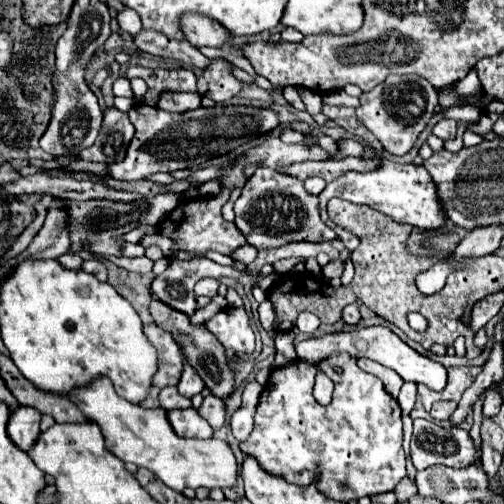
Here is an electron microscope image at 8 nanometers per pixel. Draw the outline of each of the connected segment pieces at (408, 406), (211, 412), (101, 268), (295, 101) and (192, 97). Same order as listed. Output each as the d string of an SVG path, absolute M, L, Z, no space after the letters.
M403 384L397 400L399 400L399 406L403 410L403 414L409 414L413 410L413 404L415 404L415 394L417 394L417 386L415 384Z
M207 396L205 400L203 400L203 404L201 404L201 408L199 408L199 414L211 424L211 428L213 430L217 430L217 428L221 428L223 424L225 424L225 402L221 400L221 398L217 398L217 396Z
M85 260L81 268L83 268L85 272L89 272L89 274L93 274L93 276L95 276L97 280L101 280L101 282L107 280L107 268L105 268L105 264L103 264L101 260Z
M285 88L285 100L289 104L293 104L297 110L305 110L305 104L301 100L301 94L299 94L299 88Z
M163 92L157 106L167 112L187 112L201 106L201 96L189 92Z

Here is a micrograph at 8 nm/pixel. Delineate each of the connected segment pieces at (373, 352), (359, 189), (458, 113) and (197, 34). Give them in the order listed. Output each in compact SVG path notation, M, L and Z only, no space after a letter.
M359 326L357 330L351 332L333 332L333 334L325 334L321 338L309 338L303 340L299 344L295 344L297 348L297 357L299 360L305 360L309 364L319 364L321 360L325 360L331 354L337 352L347 352L355 358L371 358L391 370L395 370L405 382L415 382L415 384L425 384L431 390L441 392L447 384L447 370L443 364L415 352L413 348L409 348L397 334L393 334L389 328L385 326Z
M365 146L361 160L369 160L369 158L375 158L379 162L379 166L375 170L345 172L337 180L333 180L329 186L325 186L325 190L317 196L319 206L325 208L327 200L337 196L337 198L343 198L343 200L349 200L349 202L355 202L355 204L371 206L373 210L379 210L381 214L393 218L395 222L407 222L407 224L423 228L423 230L435 230L435 228L445 224L445 214L443 214L441 204L437 200L435 184L433 184L429 172L423 166L395 164L387 158L379 158L373 148Z
M451 106L445 110L445 116L447 118L455 118L455 120L461 120L461 122L475 122L475 118L483 114L481 108L477 106Z
M187 14L185 18L181 18L181 26L187 42L197 48L203 48L203 46L223 48L233 40L227 28L223 28L219 22L201 14Z

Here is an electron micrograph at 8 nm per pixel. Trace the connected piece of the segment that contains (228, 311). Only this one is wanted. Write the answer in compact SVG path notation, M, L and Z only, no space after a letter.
M243 306L223 308L209 322L205 322L205 326L221 344L225 344L227 350L235 350L237 354L251 354L255 350L255 334Z

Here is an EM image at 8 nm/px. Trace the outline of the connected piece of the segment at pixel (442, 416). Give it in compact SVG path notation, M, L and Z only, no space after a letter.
M441 400L441 402L435 402L433 404L433 408L431 408L431 418L435 418L435 420L447 420L447 418L451 418L451 414L455 412L455 408L457 408L457 402L449 402L449 400Z

